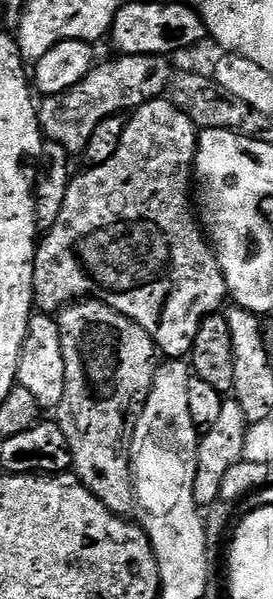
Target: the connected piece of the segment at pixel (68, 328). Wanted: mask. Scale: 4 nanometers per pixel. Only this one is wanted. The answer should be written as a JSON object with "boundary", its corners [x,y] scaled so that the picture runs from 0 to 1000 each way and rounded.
{"boundary":[[[315,497],[286,501],[253,509],[249,514],[223,516],[205,529],[216,544],[216,564],[231,578],[231,611],[238,613],[238,649],[231,651],[231,664],[201,683],[205,706],[220,708],[231,725],[253,740],[253,750],[267,760],[264,786],[282,800],[304,803],[326,816],[348,825],[348,831],[363,831],[363,838],[377,838],[377,845],[392,845],[392,851],[407,851],[429,861],[462,865],[484,863],[505,853],[502,816],[487,806],[487,785],[480,780],[480,750],[487,745],[487,720],[502,710],[502,699],[516,694],[524,678],[546,663],[546,653],[560,649],[560,633],[582,613],[582,583],[564,574],[560,566],[538,558],[538,551],[524,551],[495,538],[480,538],[451,524],[436,524],[421,518],[407,518],[407,511],[392,511],[377,501],[344,501]]]}

